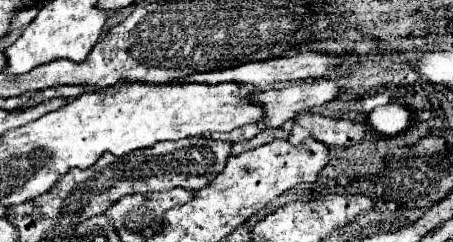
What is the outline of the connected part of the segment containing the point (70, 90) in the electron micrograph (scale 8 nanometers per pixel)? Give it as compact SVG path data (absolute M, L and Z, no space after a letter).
M56 86L56 88L46 88L46 90L36 92L36 94L26 102L26 106L22 106L22 108L34 106L34 104L44 102L44 100L50 100L50 98L76 98L76 96L82 94L84 90L96 90L96 88L92 88L92 86Z

